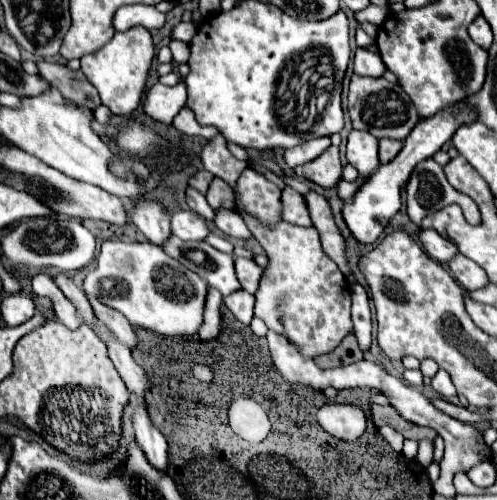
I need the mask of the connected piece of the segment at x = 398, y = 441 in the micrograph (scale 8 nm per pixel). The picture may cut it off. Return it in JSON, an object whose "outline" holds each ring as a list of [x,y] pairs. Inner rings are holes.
{"outline":[[[380,426],[378,428],[378,434],[392,446],[392,450],[396,450],[396,452],[402,452],[402,442],[404,442],[404,436],[400,434],[400,432],[396,432],[394,428],[390,428],[390,426]]]}

